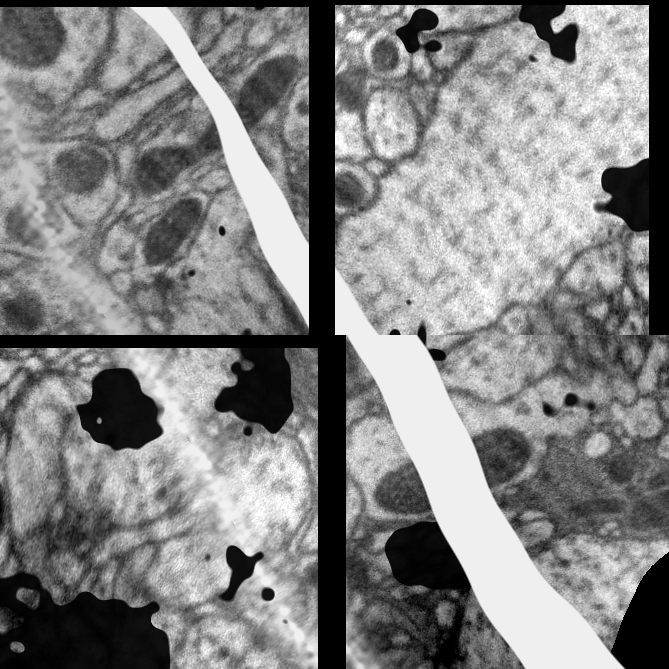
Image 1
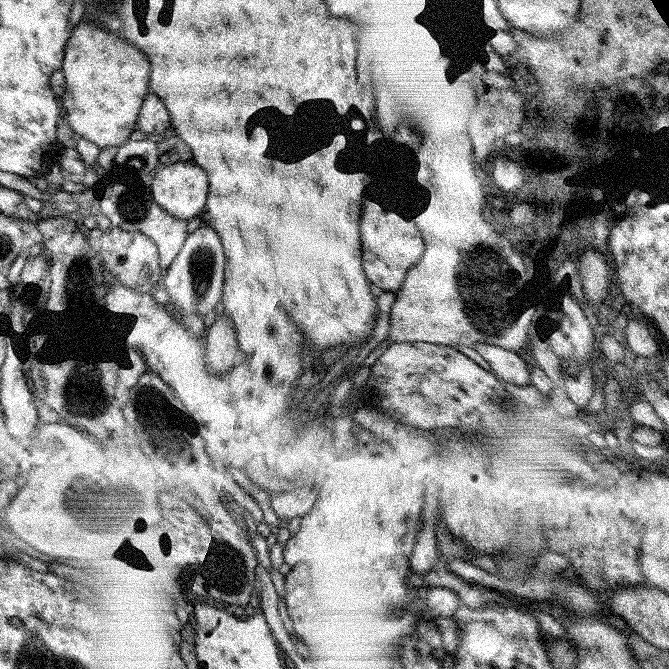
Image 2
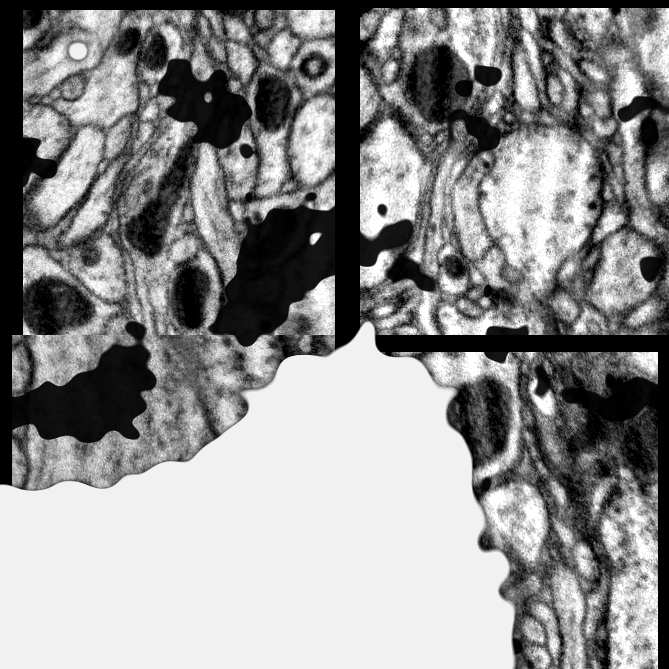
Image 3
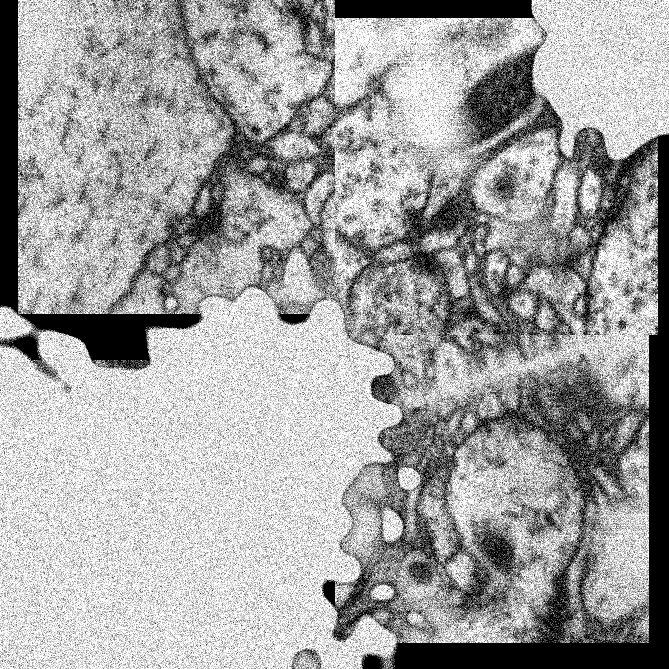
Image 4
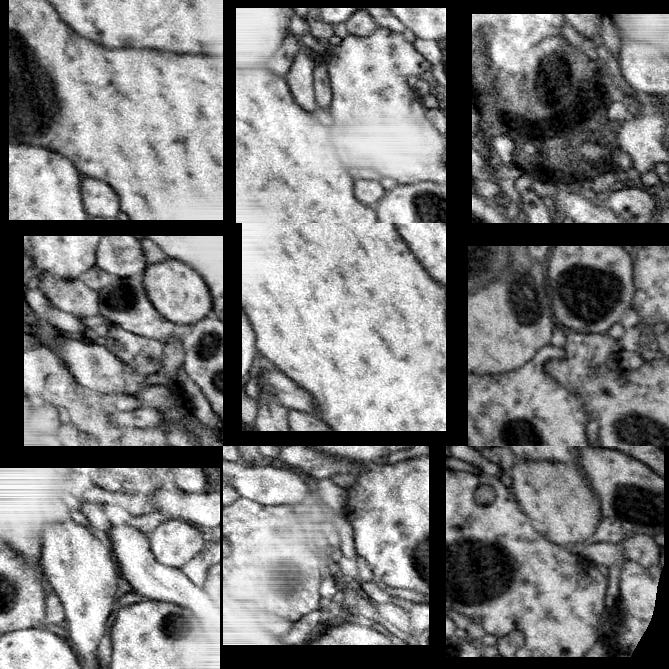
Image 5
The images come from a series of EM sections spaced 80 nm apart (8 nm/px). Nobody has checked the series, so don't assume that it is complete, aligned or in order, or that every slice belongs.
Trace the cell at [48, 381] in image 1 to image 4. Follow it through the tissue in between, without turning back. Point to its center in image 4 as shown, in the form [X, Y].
[444, 539]

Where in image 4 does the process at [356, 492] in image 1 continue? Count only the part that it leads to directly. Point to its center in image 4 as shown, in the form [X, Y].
[451, 171]

